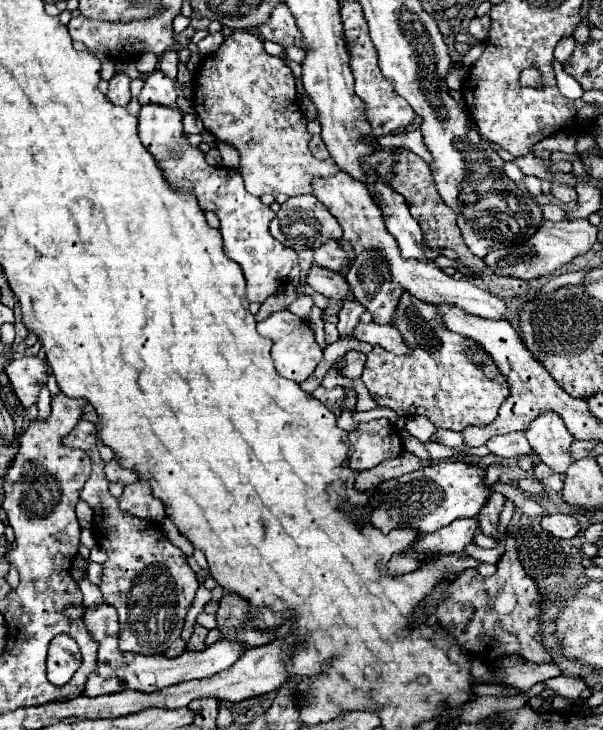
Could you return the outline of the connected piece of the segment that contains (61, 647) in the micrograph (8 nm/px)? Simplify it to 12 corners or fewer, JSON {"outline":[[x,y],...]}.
{"outline":[[58,636],[50,642],[46,674],[66,684],[80,664],[78,644]]}

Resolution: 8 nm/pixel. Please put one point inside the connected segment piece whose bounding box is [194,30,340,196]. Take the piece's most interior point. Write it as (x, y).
(244, 96)

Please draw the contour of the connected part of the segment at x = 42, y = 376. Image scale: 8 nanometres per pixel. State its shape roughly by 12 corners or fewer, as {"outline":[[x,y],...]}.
{"outline":[[38,356],[16,358],[6,374],[20,402],[30,408],[48,382]]}

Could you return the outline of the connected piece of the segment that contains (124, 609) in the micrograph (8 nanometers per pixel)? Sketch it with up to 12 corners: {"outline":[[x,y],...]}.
{"outline":[[96,426],[84,450],[100,592],[120,614],[120,650],[160,656],[198,590],[182,550],[108,494]]}

